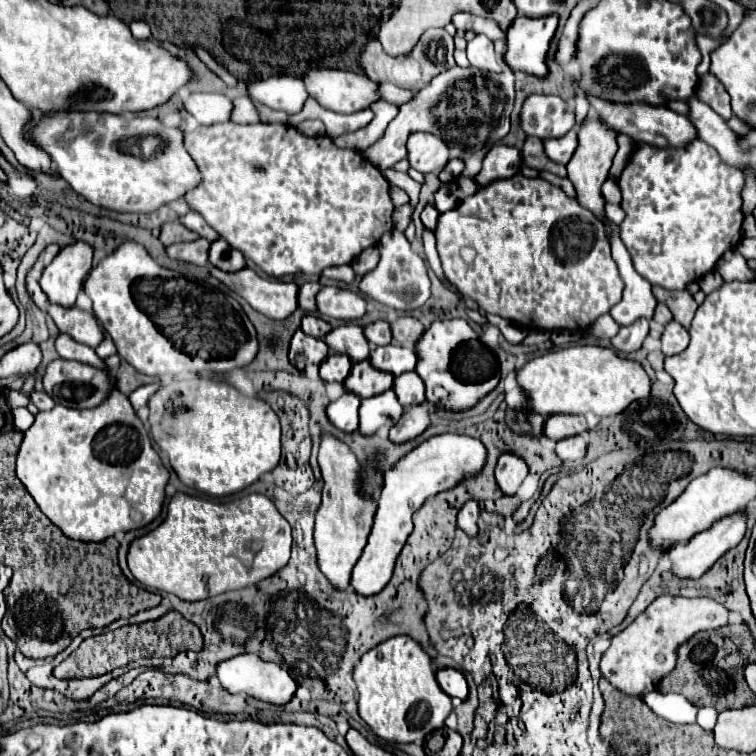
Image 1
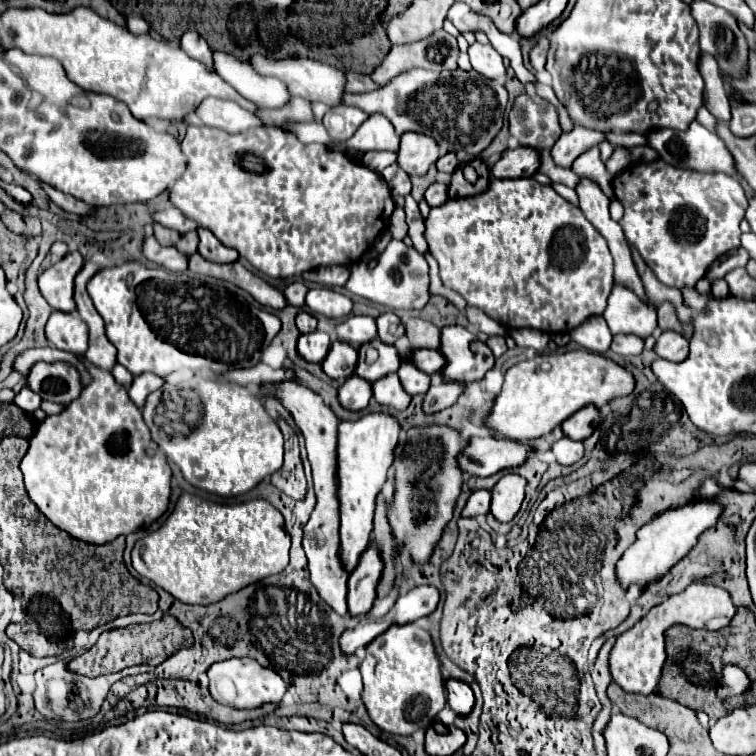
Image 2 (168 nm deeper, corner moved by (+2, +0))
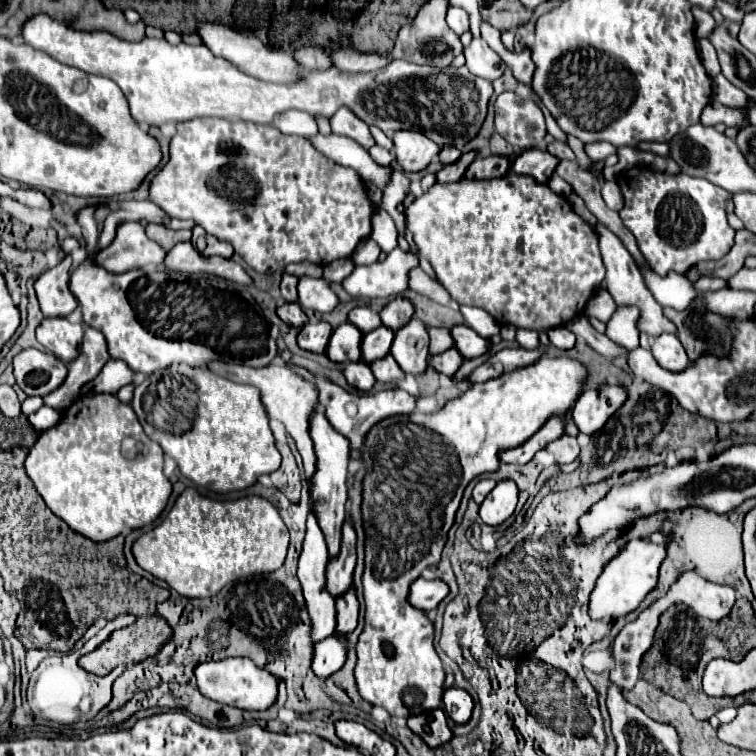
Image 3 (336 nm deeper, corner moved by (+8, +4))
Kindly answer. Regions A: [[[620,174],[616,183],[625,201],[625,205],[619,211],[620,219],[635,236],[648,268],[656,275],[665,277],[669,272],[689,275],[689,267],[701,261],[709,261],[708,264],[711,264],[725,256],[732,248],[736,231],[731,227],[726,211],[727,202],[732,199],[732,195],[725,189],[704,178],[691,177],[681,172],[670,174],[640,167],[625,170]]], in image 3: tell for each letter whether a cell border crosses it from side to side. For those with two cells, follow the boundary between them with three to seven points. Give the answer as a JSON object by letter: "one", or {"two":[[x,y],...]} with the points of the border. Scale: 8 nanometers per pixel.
{"A":"one"}

